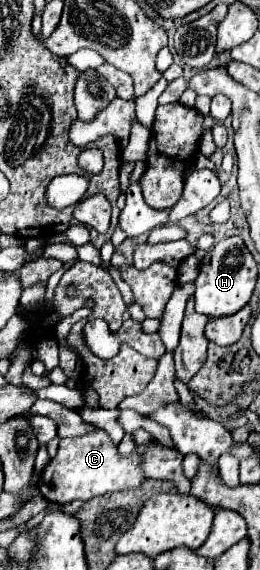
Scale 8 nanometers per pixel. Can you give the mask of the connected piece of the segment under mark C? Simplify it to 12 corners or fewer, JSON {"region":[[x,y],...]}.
{"region":[[101,429],[61,439],[37,483],[65,505],[135,489],[145,445],[119,455]]}

